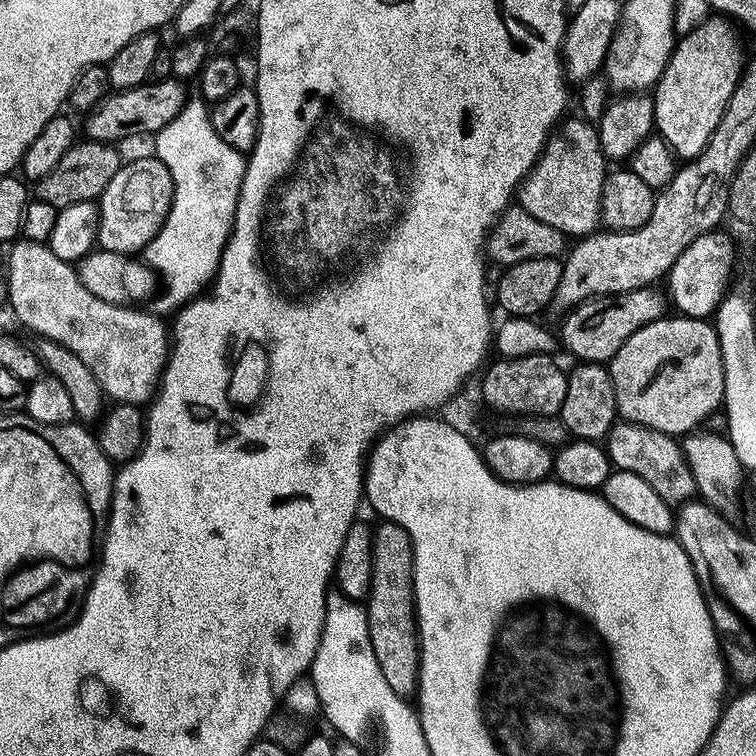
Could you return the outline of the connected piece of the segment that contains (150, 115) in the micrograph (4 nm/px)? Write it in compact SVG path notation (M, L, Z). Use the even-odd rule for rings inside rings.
M153 79L146 84L139 84L137 88L126 88L113 91L105 96L98 108L87 113L88 120L82 124L82 132L89 140L101 142L117 142L127 136L140 136L143 132L155 134L161 132L173 118L183 110L186 103L184 96L185 85L179 79Z

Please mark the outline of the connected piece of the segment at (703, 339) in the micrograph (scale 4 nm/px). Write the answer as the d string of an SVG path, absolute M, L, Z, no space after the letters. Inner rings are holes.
M669 315L642 326L622 346L610 361L613 378L613 394L616 399L617 413L631 424L662 431L675 438L691 434L701 427L700 424L712 411L719 409L724 402L724 371L722 370L722 350L718 346L718 334L707 319Z

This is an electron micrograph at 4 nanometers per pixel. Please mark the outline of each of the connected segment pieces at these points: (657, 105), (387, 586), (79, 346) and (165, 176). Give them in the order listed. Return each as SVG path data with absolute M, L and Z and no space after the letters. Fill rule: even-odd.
M720 14L709 15L693 32L681 35L675 41L675 48L668 59L664 73L654 87L653 118L655 131L668 143L669 148L681 161L687 162L700 153L706 146L710 134L718 126L730 94L736 88L746 67L746 56L740 53L740 40L736 37L733 21Z
M393 520L375 525L372 533L372 585L366 597L370 646L374 646L374 658L378 658L378 666L382 666L382 674L390 690L405 698L411 697L411 692L413 695L420 683L420 642L416 631L416 602L412 595L413 566L410 534L406 534L406 530Z
M20 238L17 239L8 249L10 250L8 252L8 272L6 272L8 287L7 303L9 305L12 304L13 314L16 315L30 331L37 332L35 334L37 337L58 342L62 346L66 346L66 350L74 350L74 354L78 354L78 358L82 358L82 362L86 362L86 366L90 366L90 371L93 372L94 378L98 378L98 382L102 386L104 395L109 401L118 404L134 404L137 406L147 405L149 401L155 397L159 389L161 379L164 375L164 365L167 364L170 355L169 325L167 323L164 325L163 322L160 321L163 319L161 319L159 315L153 314L151 311L145 310L145 312L139 312L139 310L136 309L139 307L111 304L102 298L98 298L94 294L90 294L90 290L86 290L86 286L82 286L79 271L77 271L71 263L63 261L62 258L58 258L57 255L52 253L47 243L39 244L33 240Z
M148 154L146 158L136 158L130 162L121 163L119 170L111 176L110 182L107 183L98 197L100 222L98 224L97 245L105 252L131 256L141 253L165 224L172 200L173 176L161 160Z

